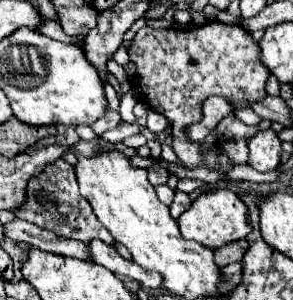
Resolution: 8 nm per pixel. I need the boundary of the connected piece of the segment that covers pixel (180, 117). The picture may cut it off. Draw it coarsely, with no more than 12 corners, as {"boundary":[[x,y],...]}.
{"boundary":[[241,25],[143,27],[127,49],[137,101],[167,117],[186,168],[234,167],[183,127],[211,95],[267,97]]}

